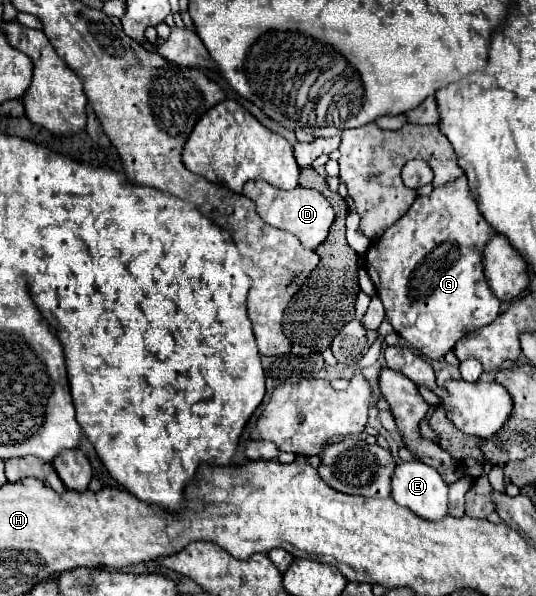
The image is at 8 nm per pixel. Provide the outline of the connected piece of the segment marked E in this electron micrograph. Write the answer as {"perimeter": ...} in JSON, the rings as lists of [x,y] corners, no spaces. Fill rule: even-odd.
{"perimeter":[[[398,460],[392,476],[392,498],[430,522],[448,516],[448,484],[420,460]]]}

